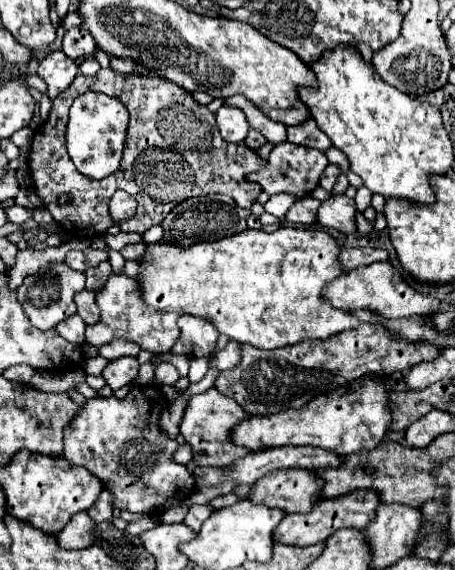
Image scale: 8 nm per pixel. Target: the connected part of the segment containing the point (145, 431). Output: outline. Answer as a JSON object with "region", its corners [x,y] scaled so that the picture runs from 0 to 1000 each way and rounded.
{"region":[[[297,679],[275,700],[196,700],[138,753],[138,802],[218,837],[226,854],[257,872],[253,886],[262,893],[292,900],[349,900],[407,879],[420,868],[429,844],[407,816],[376,809],[376,798],[389,791],[389,774],[349,756],[358,700],[327,707],[319,704],[319,689],[327,689],[319,679]]]}

